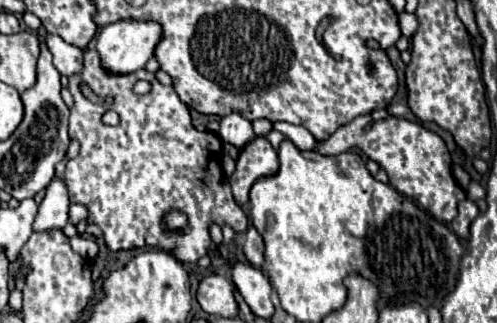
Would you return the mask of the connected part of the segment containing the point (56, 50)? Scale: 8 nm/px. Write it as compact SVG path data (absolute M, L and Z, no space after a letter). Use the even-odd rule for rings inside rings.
M47 34L45 40L51 56L53 56L53 66L59 70L63 76L71 76L73 72L81 72L81 60L83 60L83 50L67 44L61 36Z

